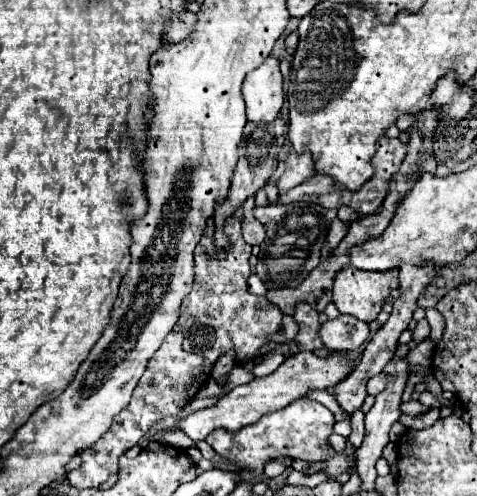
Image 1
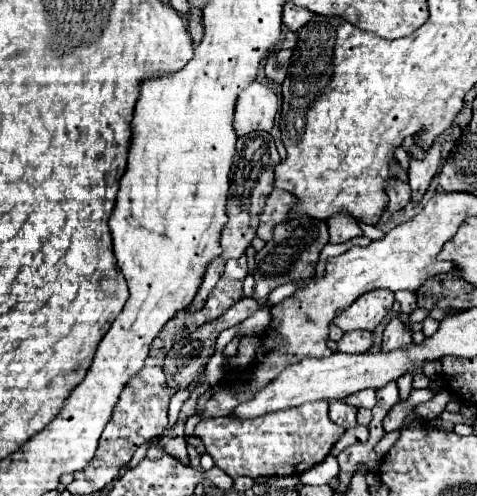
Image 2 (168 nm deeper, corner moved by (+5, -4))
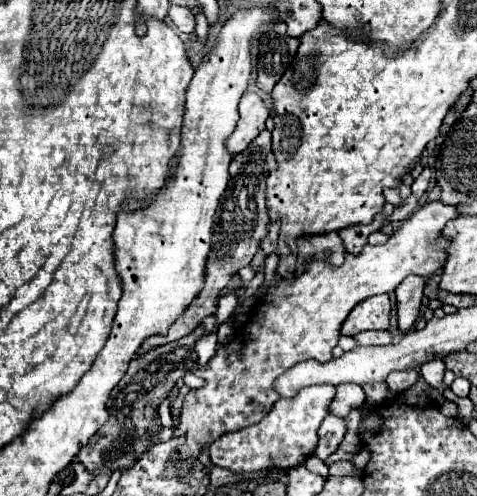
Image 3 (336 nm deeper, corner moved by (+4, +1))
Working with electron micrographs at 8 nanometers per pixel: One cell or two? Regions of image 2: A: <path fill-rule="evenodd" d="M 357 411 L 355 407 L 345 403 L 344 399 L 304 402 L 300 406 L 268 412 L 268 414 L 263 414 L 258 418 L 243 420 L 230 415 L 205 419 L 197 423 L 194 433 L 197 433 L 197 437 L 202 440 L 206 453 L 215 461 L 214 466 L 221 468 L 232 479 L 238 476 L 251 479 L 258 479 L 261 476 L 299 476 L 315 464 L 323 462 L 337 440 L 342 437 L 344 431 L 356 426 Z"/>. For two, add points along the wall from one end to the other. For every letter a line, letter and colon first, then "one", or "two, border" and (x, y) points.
A: two, border (328, 401), (328, 417), (344, 430)

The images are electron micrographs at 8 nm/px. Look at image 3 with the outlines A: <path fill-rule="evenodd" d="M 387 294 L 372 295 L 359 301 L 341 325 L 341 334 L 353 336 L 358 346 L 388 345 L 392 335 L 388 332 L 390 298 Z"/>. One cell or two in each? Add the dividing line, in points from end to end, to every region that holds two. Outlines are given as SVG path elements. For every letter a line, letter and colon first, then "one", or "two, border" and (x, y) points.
A: two, border (387, 330), (366, 329), (357, 332), (353, 336)

